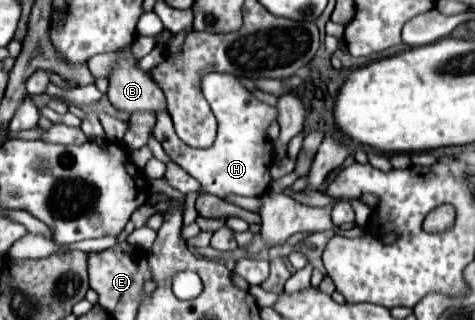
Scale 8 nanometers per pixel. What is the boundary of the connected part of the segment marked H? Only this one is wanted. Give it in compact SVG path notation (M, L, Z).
M211 72L201 82L203 94L219 120L219 132L215 138L215 146L207 150L191 148L173 130L173 122L169 114L159 114L153 136L161 142L165 152L173 162L181 164L181 168L201 182L207 194L215 194L219 198L227 198L229 194L237 196L259 196L269 188L269 166L271 166L271 144L267 144L267 128L277 120L277 108L257 100L233 74Z

